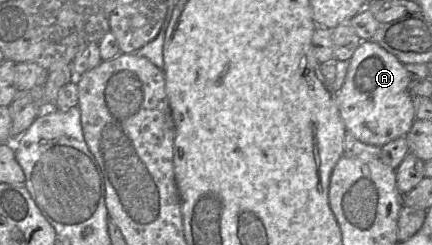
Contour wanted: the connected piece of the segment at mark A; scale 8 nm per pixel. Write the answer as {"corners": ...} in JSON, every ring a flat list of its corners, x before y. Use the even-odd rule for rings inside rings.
{"corners":[[361,41,349,60,345,81,336,92,336,102,346,130,357,140,379,147,405,137,415,116,411,77,393,54,377,43]]}

